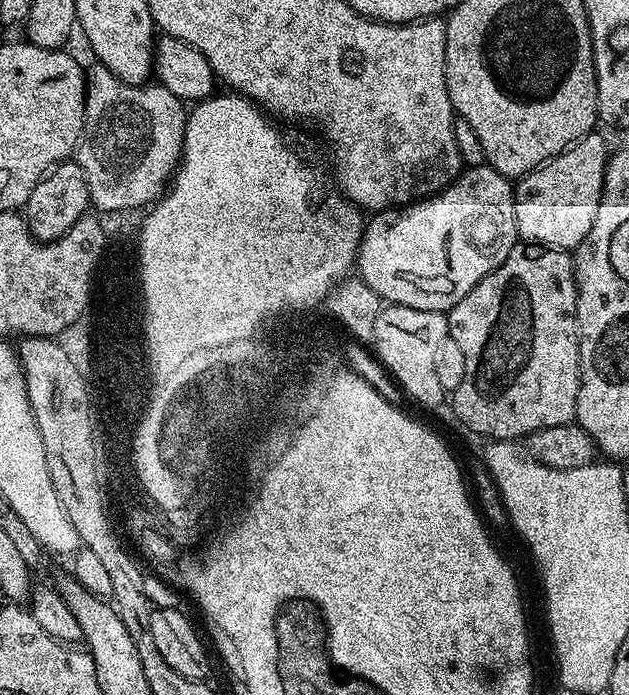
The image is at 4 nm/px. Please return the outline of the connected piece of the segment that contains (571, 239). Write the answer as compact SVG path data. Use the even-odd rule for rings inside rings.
M589 134L576 141L559 156L544 161L515 185L516 230L525 241L561 250L574 250L583 242L586 234L590 234L590 226L594 226L594 218L598 214L600 195L604 192L604 171L610 155L610 148L604 145L602 137L596 135Z

